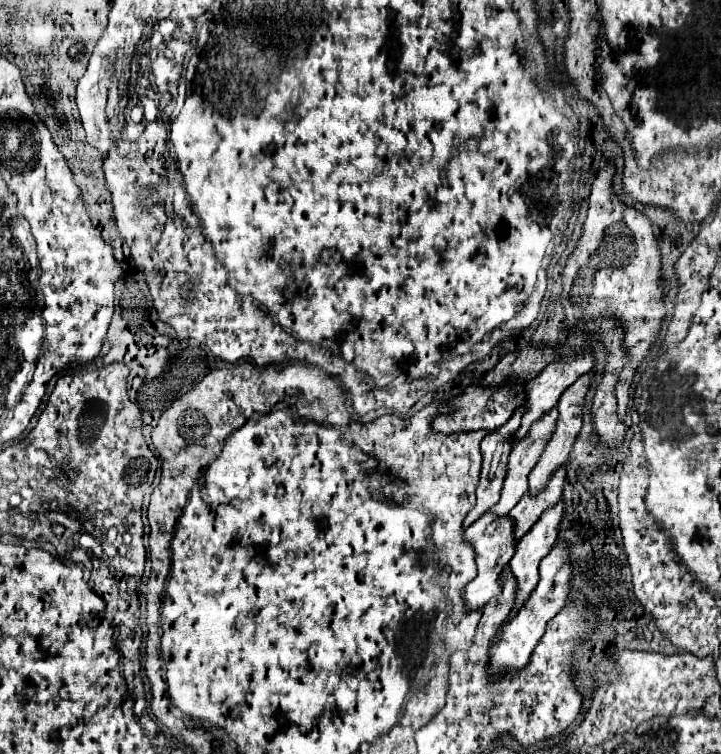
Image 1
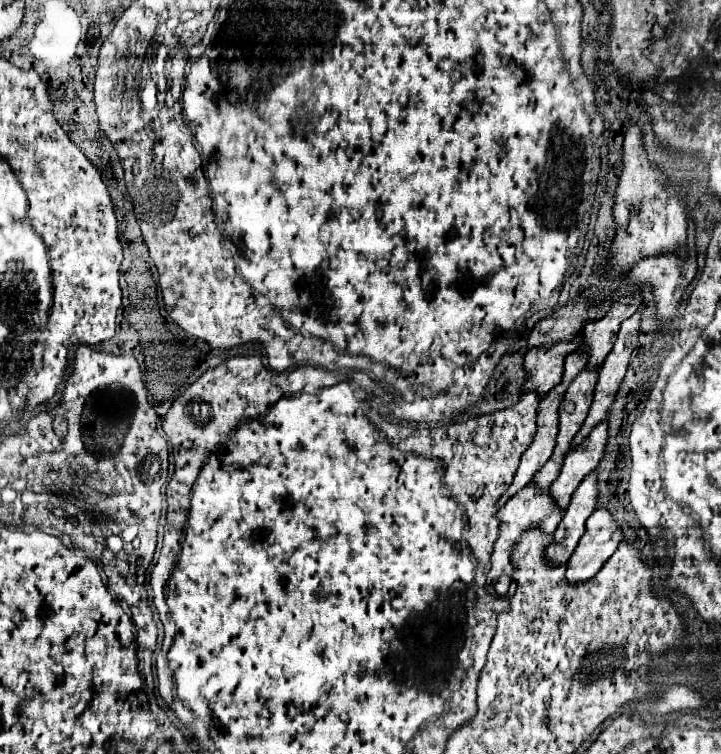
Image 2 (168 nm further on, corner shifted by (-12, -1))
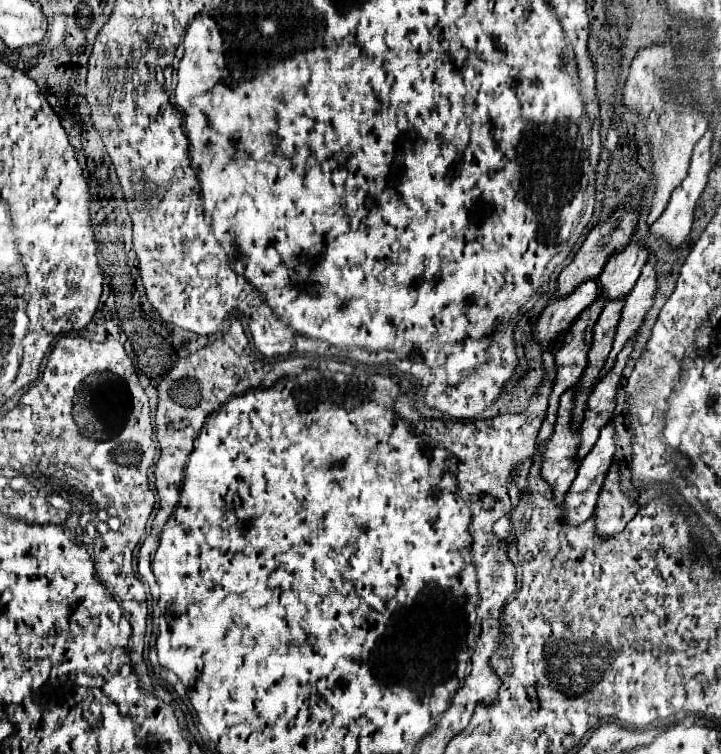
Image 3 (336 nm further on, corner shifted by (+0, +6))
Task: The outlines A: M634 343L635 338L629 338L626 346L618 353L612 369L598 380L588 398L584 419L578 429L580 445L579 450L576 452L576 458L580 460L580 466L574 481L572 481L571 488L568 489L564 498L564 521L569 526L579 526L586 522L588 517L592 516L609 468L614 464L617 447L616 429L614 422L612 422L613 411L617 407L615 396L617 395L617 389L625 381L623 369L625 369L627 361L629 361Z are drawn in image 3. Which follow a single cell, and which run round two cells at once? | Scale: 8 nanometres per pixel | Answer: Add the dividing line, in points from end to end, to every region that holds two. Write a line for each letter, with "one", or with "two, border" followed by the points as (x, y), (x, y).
A: two, border (611, 420), (600, 429), (594, 445), (579, 459)

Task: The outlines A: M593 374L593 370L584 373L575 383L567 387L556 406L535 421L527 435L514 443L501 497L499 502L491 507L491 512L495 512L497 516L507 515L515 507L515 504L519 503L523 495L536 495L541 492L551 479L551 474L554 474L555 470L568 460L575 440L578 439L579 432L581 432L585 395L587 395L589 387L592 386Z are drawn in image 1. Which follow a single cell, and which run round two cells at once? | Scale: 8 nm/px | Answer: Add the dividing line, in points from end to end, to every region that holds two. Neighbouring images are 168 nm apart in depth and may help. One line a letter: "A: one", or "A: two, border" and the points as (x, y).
A: two, border (556, 405), (558, 418), (554, 431), (527, 476), (528, 493)

